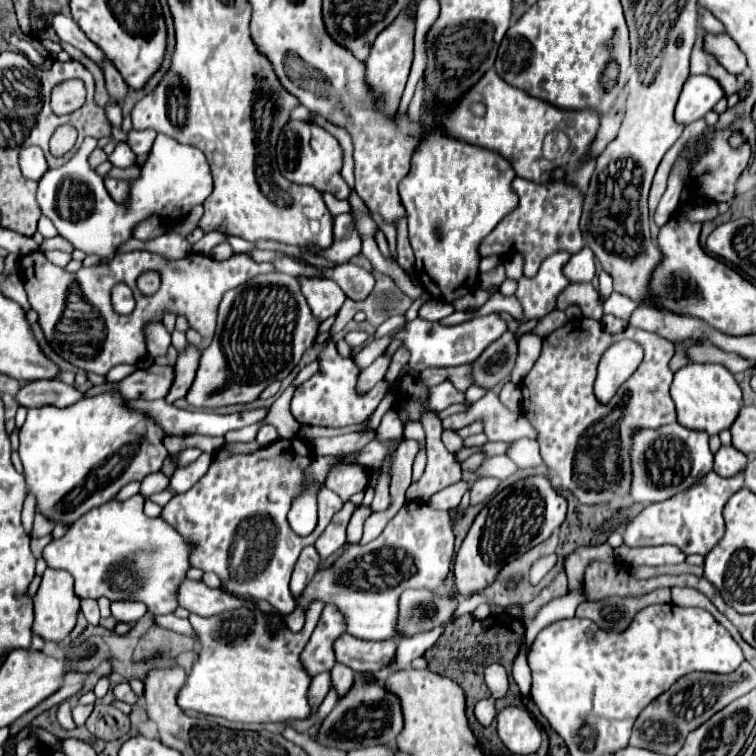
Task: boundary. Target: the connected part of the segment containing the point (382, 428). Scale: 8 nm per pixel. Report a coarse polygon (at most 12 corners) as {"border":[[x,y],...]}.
{"border":[[385,413],[377,427],[377,441],[393,441],[403,437],[403,425],[397,413]]}

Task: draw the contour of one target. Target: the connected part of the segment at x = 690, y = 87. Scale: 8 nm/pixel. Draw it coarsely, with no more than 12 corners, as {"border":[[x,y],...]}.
{"border":[[713,77],[683,85],[675,121],[689,125],[723,99]]}

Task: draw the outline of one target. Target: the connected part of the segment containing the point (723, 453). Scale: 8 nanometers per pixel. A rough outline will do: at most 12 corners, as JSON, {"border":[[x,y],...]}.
{"border":[[733,447],[715,453],[713,471],[733,477],[747,457]]}

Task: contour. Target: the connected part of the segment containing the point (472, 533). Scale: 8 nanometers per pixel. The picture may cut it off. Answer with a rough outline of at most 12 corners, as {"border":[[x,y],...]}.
{"border":[[545,475],[501,489],[455,557],[461,595],[545,541],[567,499]]}

